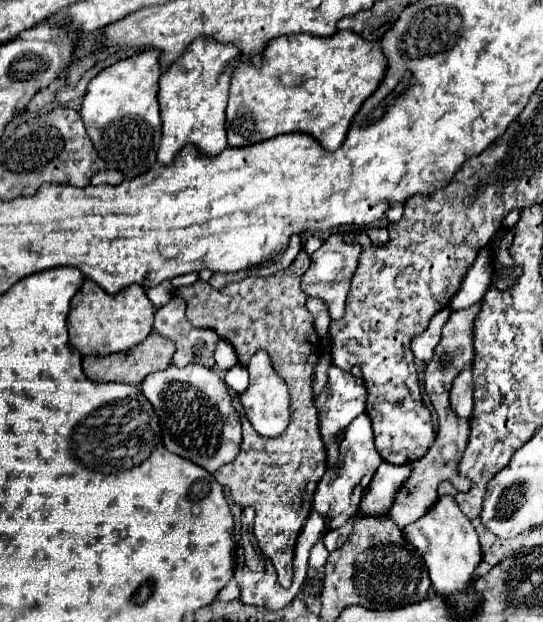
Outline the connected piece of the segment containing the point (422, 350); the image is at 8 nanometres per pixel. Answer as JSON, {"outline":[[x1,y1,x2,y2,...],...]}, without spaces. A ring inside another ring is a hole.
{"outline":[[449,308,439,310,439,312,431,318,427,330,421,332,421,334,417,334,417,336,413,338,413,342,411,342,411,350,413,350,413,354,415,354,417,360,423,360,423,362,429,362,429,360,431,360,431,356,433,356,433,348,439,344,441,328,443,328,443,324,447,322,449,314,451,314]]}

